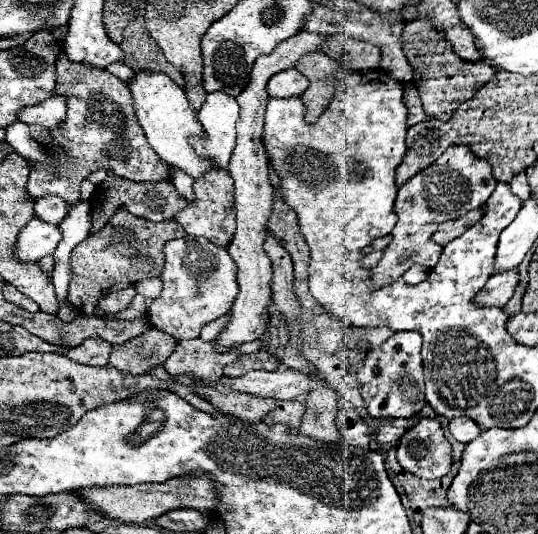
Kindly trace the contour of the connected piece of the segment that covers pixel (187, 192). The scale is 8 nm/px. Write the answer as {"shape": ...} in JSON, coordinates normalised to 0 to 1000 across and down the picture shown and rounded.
{"shape":[[[320,315],[320,318],[316,318],[316,330],[320,330],[320,341],[323,341],[323,348],[331,352],[331,360],[335,360],[346,375],[357,375],[357,345],[361,345],[361,333],[349,330],[349,326],[342,326],[342,322],[335,322],[331,315]]]}

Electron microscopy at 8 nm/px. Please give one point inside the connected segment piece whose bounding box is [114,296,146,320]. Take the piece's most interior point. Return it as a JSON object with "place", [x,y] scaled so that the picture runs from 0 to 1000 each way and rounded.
{"place":[255,579]}

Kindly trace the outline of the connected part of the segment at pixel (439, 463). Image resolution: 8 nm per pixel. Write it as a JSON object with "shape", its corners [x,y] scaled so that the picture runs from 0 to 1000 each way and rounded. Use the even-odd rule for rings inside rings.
{"shape":[[[784,783],[740,835],[743,873],[781,895],[822,895],[840,876],[840,835],[814,787]]]}

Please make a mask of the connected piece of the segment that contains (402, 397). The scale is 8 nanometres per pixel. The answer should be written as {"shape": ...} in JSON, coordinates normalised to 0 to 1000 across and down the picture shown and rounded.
{"shape":[[[740,622],[725,629],[706,652],[695,652],[691,659],[680,663],[673,689],[662,693],[662,715],[669,723],[669,738],[680,757],[680,768],[691,783],[766,783],[781,775],[781,768],[792,760],[781,652],[784,652],[784,629],[777,622]]]}

